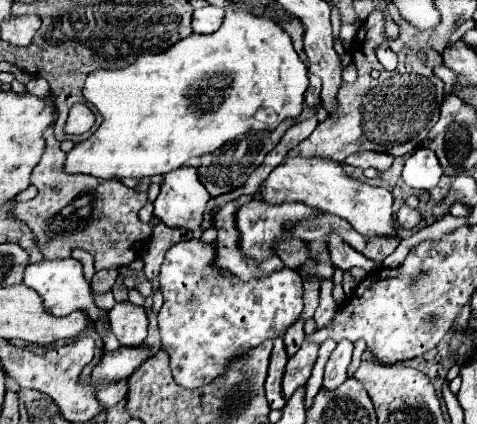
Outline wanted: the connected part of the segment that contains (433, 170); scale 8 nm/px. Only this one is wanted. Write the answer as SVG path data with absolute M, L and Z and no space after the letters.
M430 148L414 150L402 170L404 182L416 190L432 190L434 186L438 186L440 176L442 166L438 162L436 152Z

